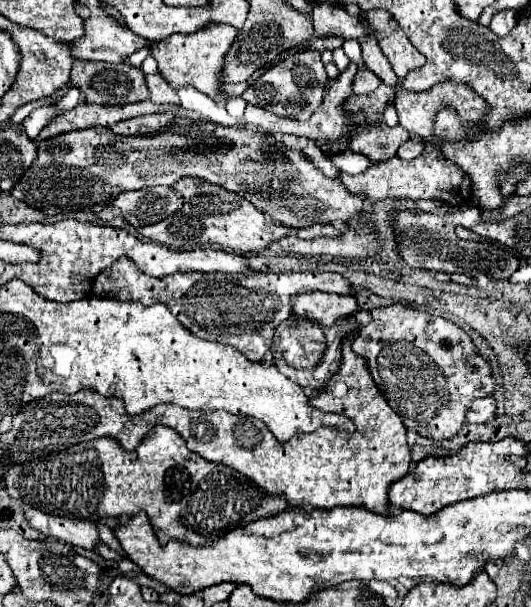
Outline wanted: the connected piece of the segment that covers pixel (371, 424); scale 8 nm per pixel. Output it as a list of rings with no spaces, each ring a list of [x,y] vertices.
[[[353,337],[351,339],[347,339],[345,343],[343,343],[343,365],[341,365],[341,369],[339,369],[339,373],[335,373],[333,377],[331,377],[331,381],[327,383],[327,387],[325,389],[321,389],[313,399],[311,399],[311,405],[313,407],[317,407],[317,409],[321,409],[321,411],[325,411],[325,409],[329,409],[329,411],[333,411],[333,413],[343,413],[343,415],[347,415],[353,423],[355,423],[355,433],[351,433],[351,435],[347,435],[347,433],[341,433],[341,431],[337,431],[337,429],[329,429],[329,427],[321,427],[321,429],[317,429],[315,433],[299,433],[299,435],[295,435],[291,441],[287,441],[283,447],[275,441],[275,437],[273,437],[273,433],[265,427],[265,423],[261,423],[261,421],[257,421],[257,419],[249,419],[249,417],[245,417],[245,415],[233,415],[233,413],[227,413],[227,411],[209,411],[209,413],[204,413],[203,411],[185,411],[183,413],[183,409],[179,409],[179,407],[171,407],[171,427],[176,430],[186,442],[186,446],[191,451],[195,451],[195,453],[199,453],[201,457],[205,457],[207,461],[213,461],[213,463],[223,463],[223,465],[229,465],[231,469],[237,469],[239,473],[245,473],[245,477],[249,477],[251,481],[255,481],[255,485],[259,485],[265,493],[269,493],[269,495],[283,495],[285,499],[287,499],[287,503],[293,507],[293,509],[303,509],[305,505],[309,505],[311,509],[333,509],[333,507],[339,507],[339,505],[361,505],[361,507],[365,507],[365,509],[369,509],[369,511],[373,511],[373,513],[381,513],[381,515],[391,515],[391,503],[389,503],[389,487],[395,483],[395,481],[399,481],[405,473],[409,473],[409,463],[411,463],[411,453],[409,453],[409,447],[407,447],[407,429],[403,429],[403,421],[401,421],[401,417],[387,405],[387,401],[383,399],[383,395],[381,395],[381,391],[375,387],[375,383],[373,383],[373,379],[369,377],[369,373],[367,373],[367,367],[365,367],[365,361],[361,359],[361,357],[357,357],[353,351],[351,351],[351,343],[353,343]]]

